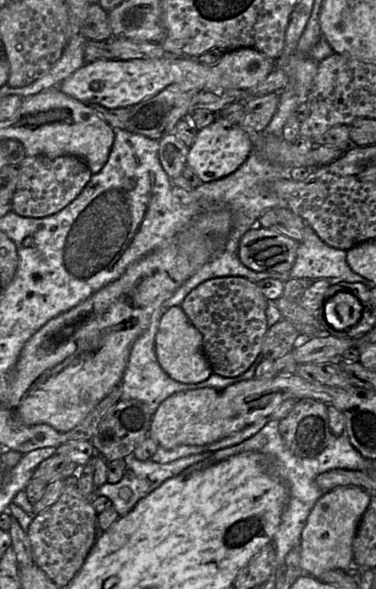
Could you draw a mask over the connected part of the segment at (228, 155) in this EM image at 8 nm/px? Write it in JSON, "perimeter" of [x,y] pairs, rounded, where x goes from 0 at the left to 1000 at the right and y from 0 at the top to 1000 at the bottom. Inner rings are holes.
{"perimeter":[[[572,204],[532,219],[503,250],[497,278],[524,295],[535,309],[561,309],[625,292],[660,268],[673,255],[670,228],[636,211],[598,204]]]}

